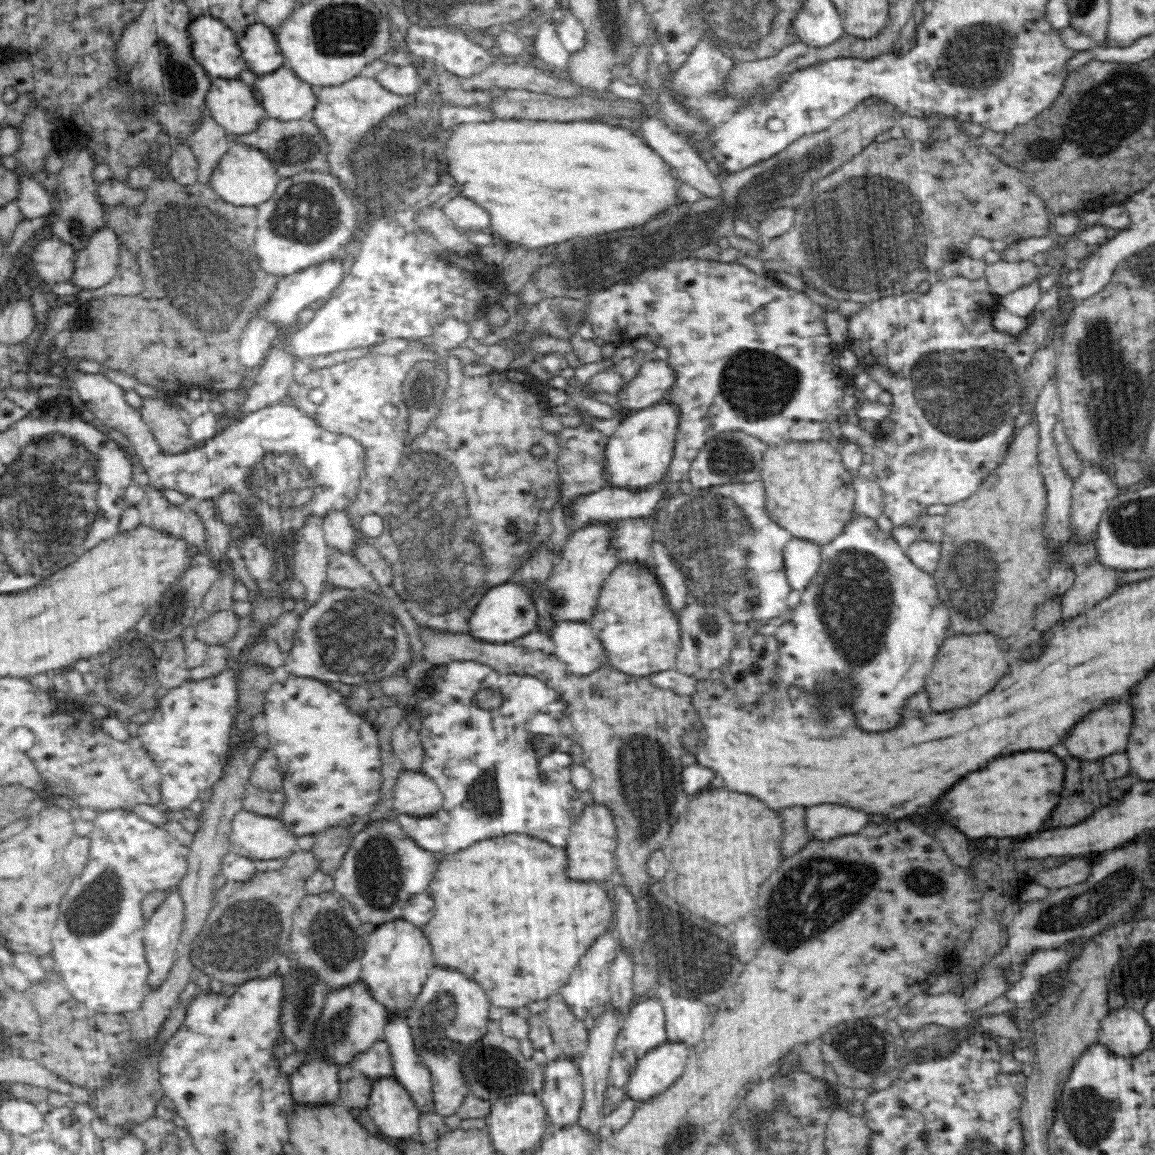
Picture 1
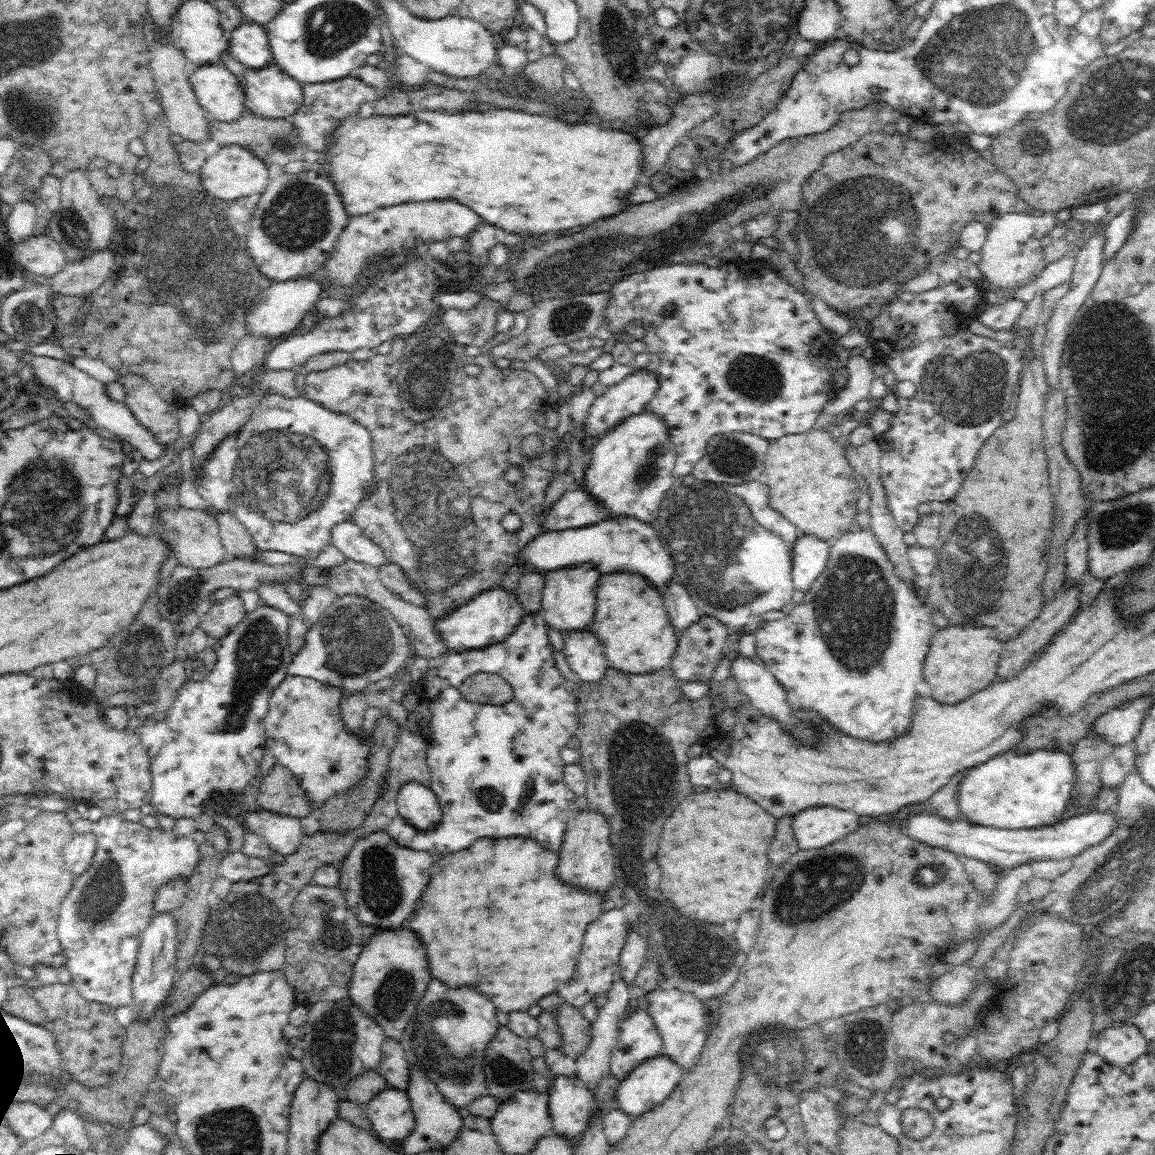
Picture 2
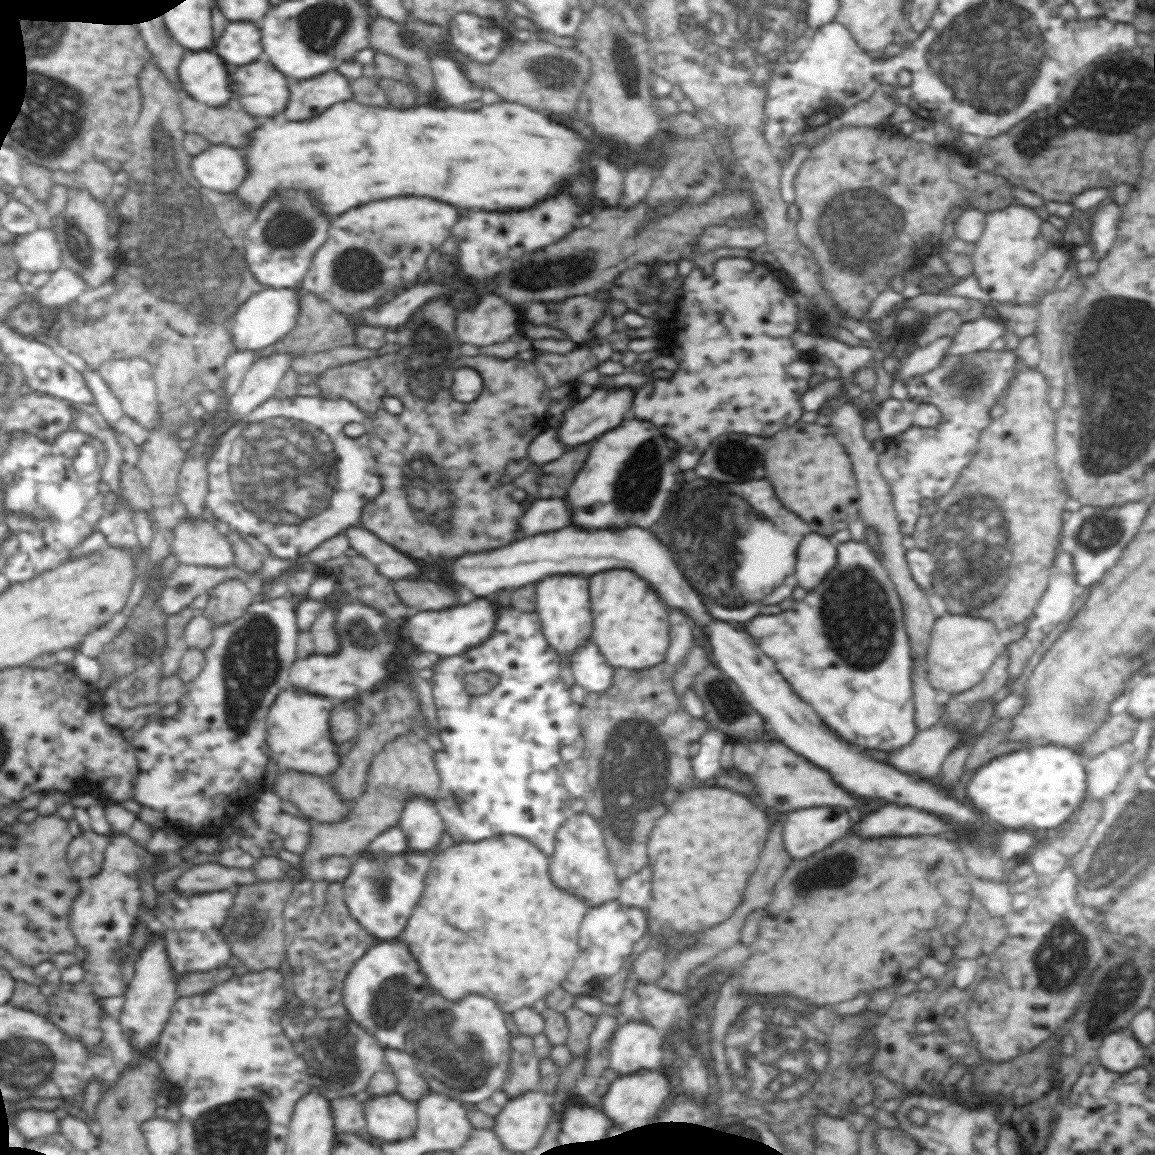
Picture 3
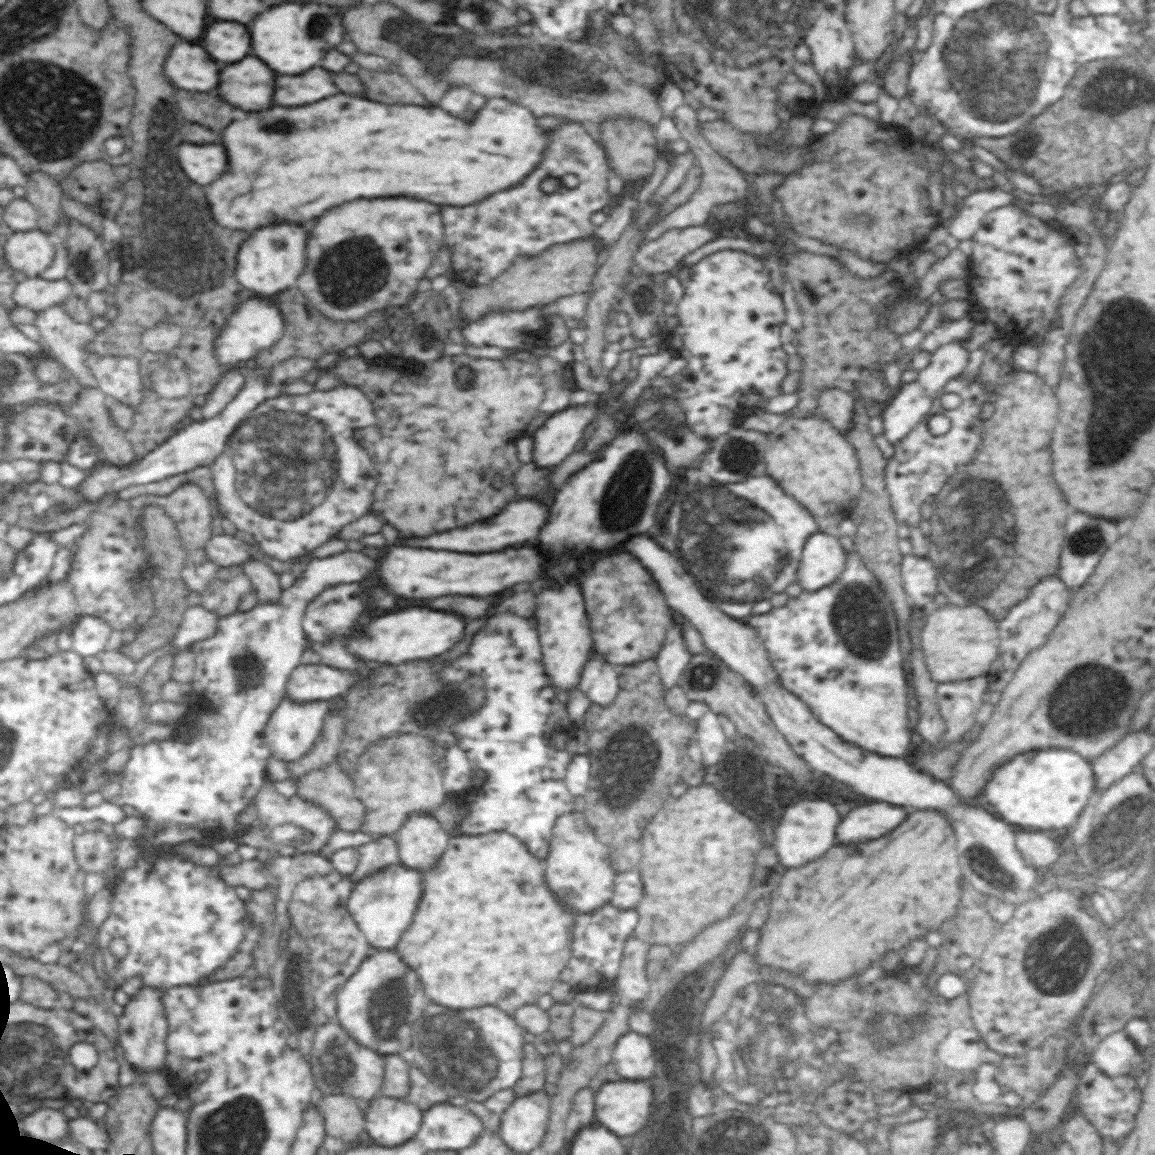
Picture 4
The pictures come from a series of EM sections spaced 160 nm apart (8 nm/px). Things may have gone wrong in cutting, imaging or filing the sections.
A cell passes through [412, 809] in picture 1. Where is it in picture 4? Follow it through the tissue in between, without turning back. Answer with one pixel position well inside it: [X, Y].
[421, 844]

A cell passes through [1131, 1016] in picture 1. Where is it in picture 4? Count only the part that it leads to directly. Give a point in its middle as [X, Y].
[1117, 1056]

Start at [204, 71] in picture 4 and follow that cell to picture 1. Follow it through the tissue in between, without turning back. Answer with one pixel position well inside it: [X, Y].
[232, 103]

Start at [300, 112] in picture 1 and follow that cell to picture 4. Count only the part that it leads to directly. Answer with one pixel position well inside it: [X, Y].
[248, 84]

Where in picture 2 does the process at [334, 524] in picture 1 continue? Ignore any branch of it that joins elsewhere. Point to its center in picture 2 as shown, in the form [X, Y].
[348, 536]

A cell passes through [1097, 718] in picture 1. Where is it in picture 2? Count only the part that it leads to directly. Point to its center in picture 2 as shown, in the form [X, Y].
[1123, 724]

